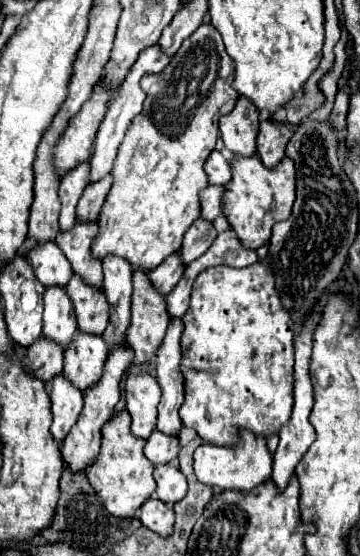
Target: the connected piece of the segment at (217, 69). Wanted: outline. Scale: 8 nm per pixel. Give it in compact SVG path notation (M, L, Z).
M210 22L200 24L200 28L182 42L178 54L172 56L170 64L160 72L164 84L160 84L158 94L146 100L142 112L132 120L128 134L118 148L112 174L106 174L100 182L88 184L78 202L76 218L90 222L96 220L100 214L100 230L92 242L92 254L96 258L102 260L108 254L116 254L132 262L134 270L154 270L166 256L180 248L188 226L192 226L192 222L200 216L200 192L208 188L208 174L204 170L204 162L216 146L218 122L224 114L228 114L228 110L234 108L238 100L238 92L232 88L232 74L234 62L228 60L228 52L224 48L220 32Z

